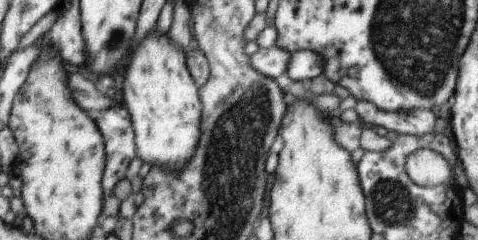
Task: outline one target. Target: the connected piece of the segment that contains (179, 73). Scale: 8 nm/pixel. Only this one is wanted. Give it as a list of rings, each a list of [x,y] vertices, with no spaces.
[[[151,31],[131,53],[119,101],[131,116],[136,155],[152,166],[165,165],[178,172],[194,155],[201,130],[202,103],[198,86],[187,65],[187,54],[172,42],[168,32]]]

